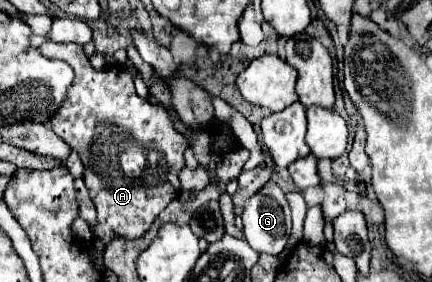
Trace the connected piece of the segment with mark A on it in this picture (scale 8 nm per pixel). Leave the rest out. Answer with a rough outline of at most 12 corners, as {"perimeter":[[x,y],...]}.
{"perimeter":[[118,65],[74,69],[50,127],[82,153],[96,235],[142,237],[188,141]]}

